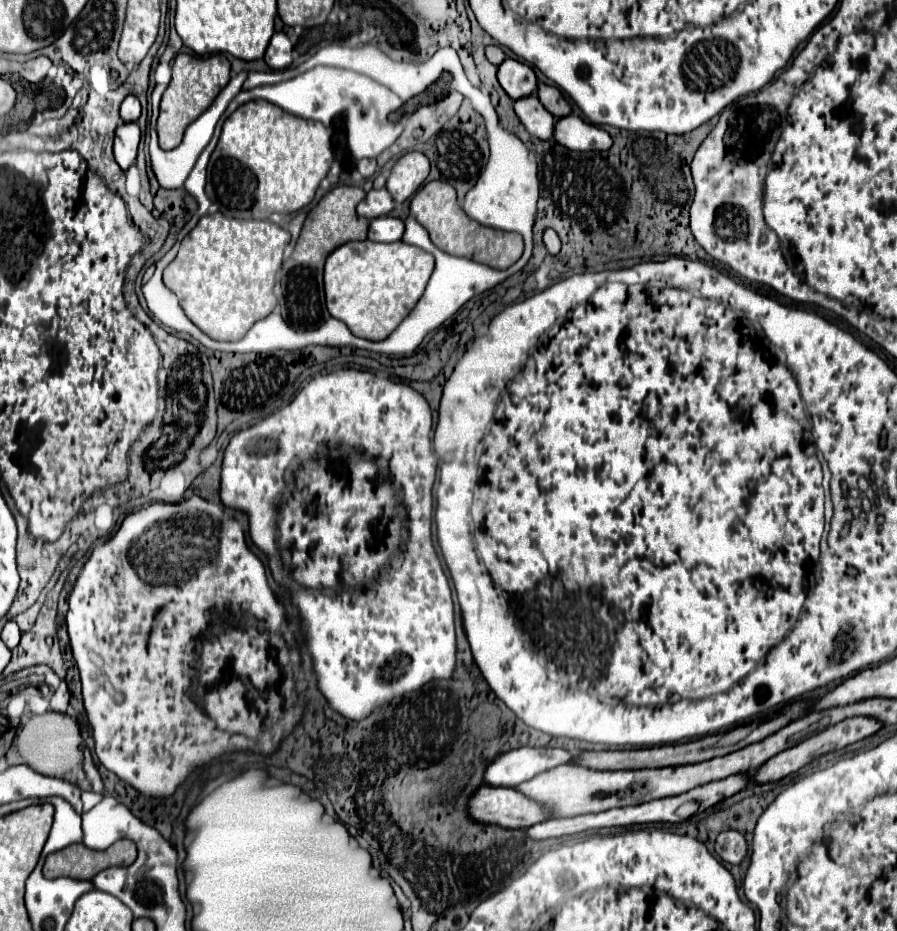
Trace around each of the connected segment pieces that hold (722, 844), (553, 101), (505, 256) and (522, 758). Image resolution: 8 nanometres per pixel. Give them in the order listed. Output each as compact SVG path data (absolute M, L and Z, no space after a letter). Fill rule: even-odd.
M726 830L726 832L718 834L714 850L724 862L740 864L748 854L748 842L746 842L746 836L742 832Z
M538 84L538 98L542 102L542 106L556 118L568 116L570 114L570 104L566 102L566 98L562 96L562 92L556 86L548 86L548 84Z
M436 180L426 182L410 202L410 216L414 216L428 230L430 240L442 252L466 256L474 262L486 264L496 270L506 270L508 266L512 266L522 256L524 250L524 242L520 234L494 230L470 220L456 202L456 190L446 182L436 182Z
M516 748L498 754L484 770L484 782L490 786L518 786L532 776L560 766L570 764L572 754L564 748Z

